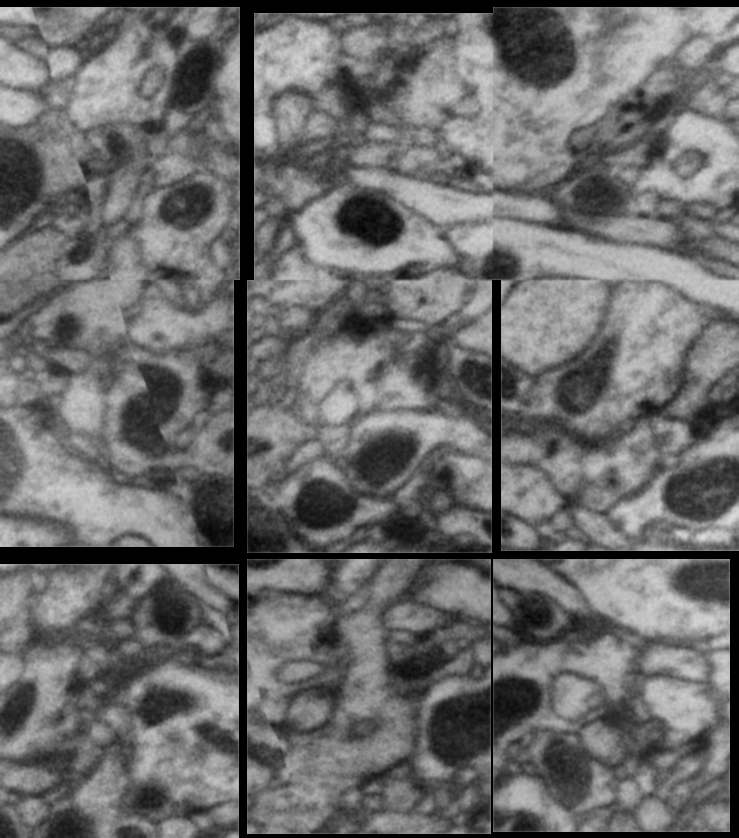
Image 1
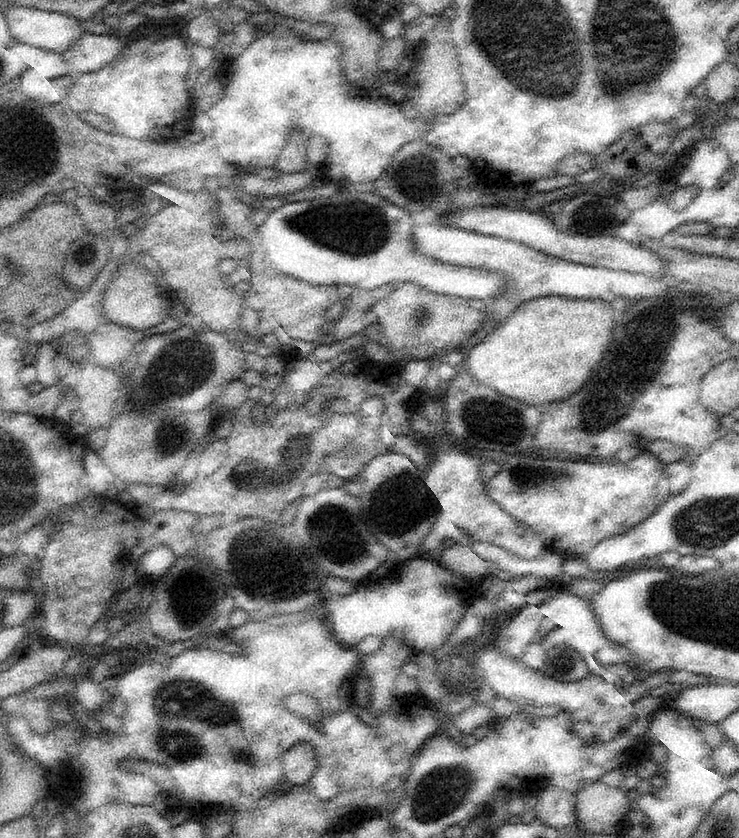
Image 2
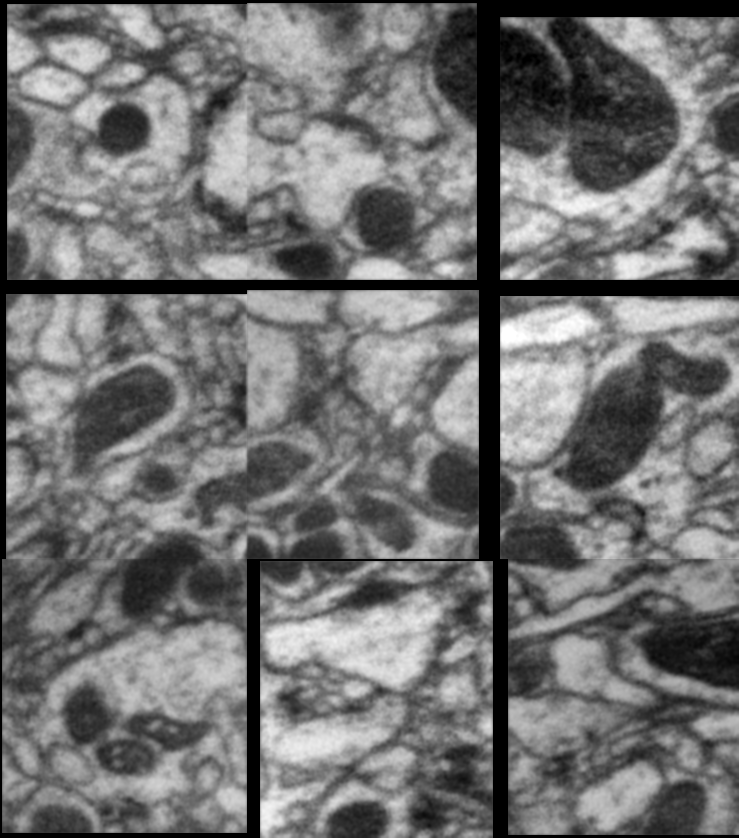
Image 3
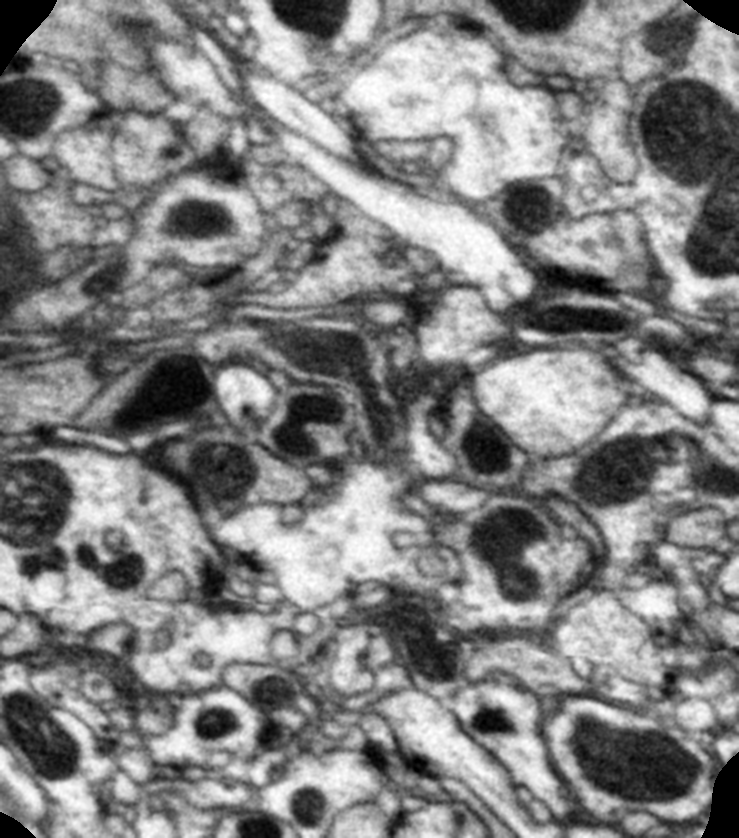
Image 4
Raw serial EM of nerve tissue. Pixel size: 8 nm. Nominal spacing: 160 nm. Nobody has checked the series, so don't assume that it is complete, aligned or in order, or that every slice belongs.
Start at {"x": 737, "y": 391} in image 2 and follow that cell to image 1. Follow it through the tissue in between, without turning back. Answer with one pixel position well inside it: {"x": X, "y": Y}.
{"x": 722, "y": 346}

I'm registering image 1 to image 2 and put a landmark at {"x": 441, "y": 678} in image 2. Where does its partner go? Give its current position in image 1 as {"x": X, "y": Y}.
{"x": 428, "y": 627}

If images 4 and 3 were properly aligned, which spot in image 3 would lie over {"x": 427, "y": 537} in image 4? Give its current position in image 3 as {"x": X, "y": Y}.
{"x": 481, "y": 573}

